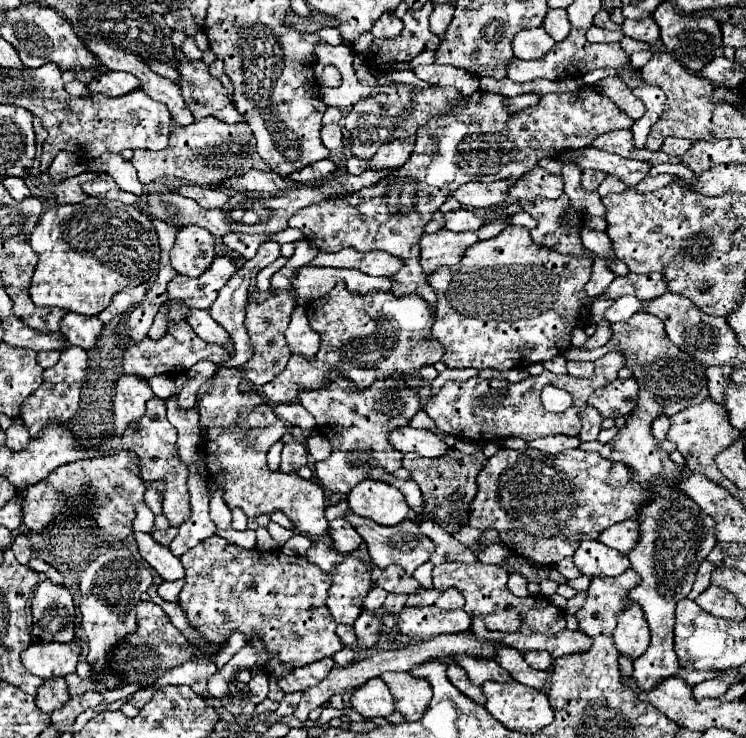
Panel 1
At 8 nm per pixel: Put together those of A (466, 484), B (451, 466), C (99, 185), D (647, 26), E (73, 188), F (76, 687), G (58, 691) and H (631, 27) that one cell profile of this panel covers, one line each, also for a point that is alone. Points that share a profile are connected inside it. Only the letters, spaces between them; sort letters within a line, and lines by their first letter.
A B
C
D H
E
F
G

